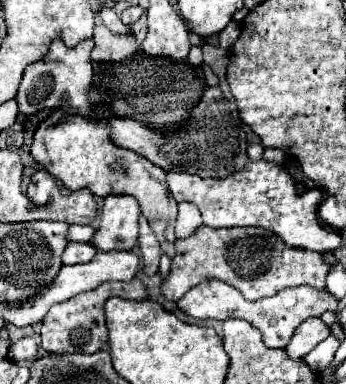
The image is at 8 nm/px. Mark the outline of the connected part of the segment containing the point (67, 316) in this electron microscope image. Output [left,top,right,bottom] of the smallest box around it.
[40,278,146,354]

